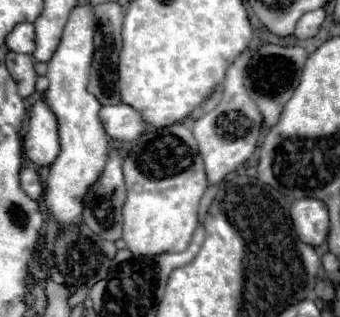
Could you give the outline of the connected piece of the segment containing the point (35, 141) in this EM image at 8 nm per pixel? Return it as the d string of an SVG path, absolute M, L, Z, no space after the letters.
M36 102L30 110L30 124L24 136L24 158L36 168L50 166L58 152L58 124L46 102Z

